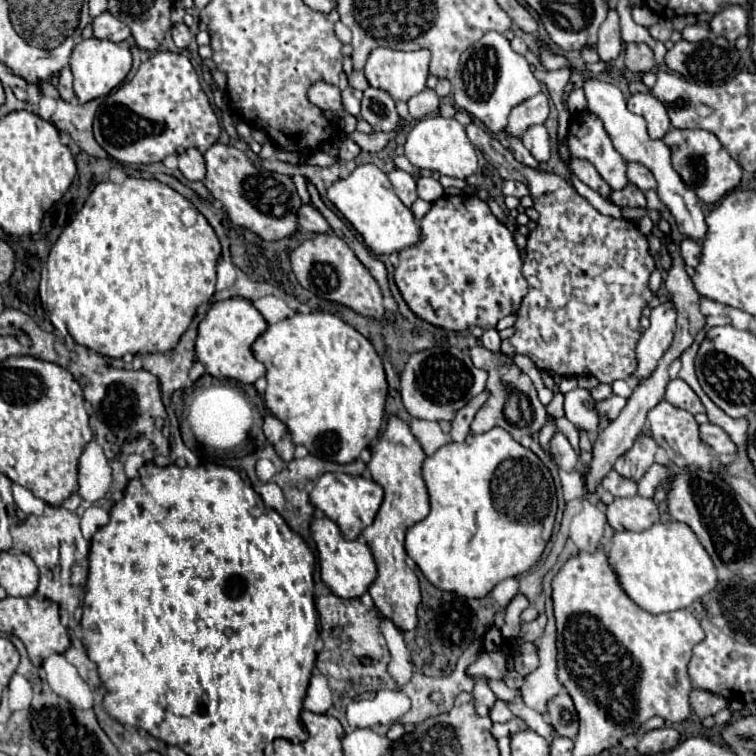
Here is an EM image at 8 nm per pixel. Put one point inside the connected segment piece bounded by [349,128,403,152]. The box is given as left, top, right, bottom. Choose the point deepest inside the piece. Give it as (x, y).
(375, 142)

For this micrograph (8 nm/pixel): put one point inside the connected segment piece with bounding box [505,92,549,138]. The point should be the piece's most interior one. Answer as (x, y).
(535, 111)

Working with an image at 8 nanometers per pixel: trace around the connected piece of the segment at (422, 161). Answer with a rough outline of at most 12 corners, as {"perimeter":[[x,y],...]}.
{"perimeter":[[427,116],[407,134],[405,156],[459,180],[477,152],[455,118]]}

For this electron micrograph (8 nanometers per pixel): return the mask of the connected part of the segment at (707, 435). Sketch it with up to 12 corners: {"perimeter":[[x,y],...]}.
{"perimeter":[[701,424],[699,436],[719,454],[735,454],[735,444],[715,424]]}

